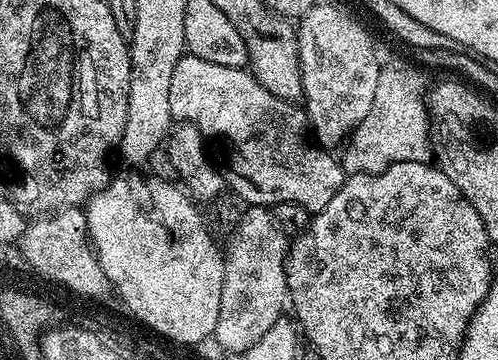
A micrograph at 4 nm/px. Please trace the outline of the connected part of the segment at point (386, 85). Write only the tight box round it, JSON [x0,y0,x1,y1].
[340,66,432,175]

